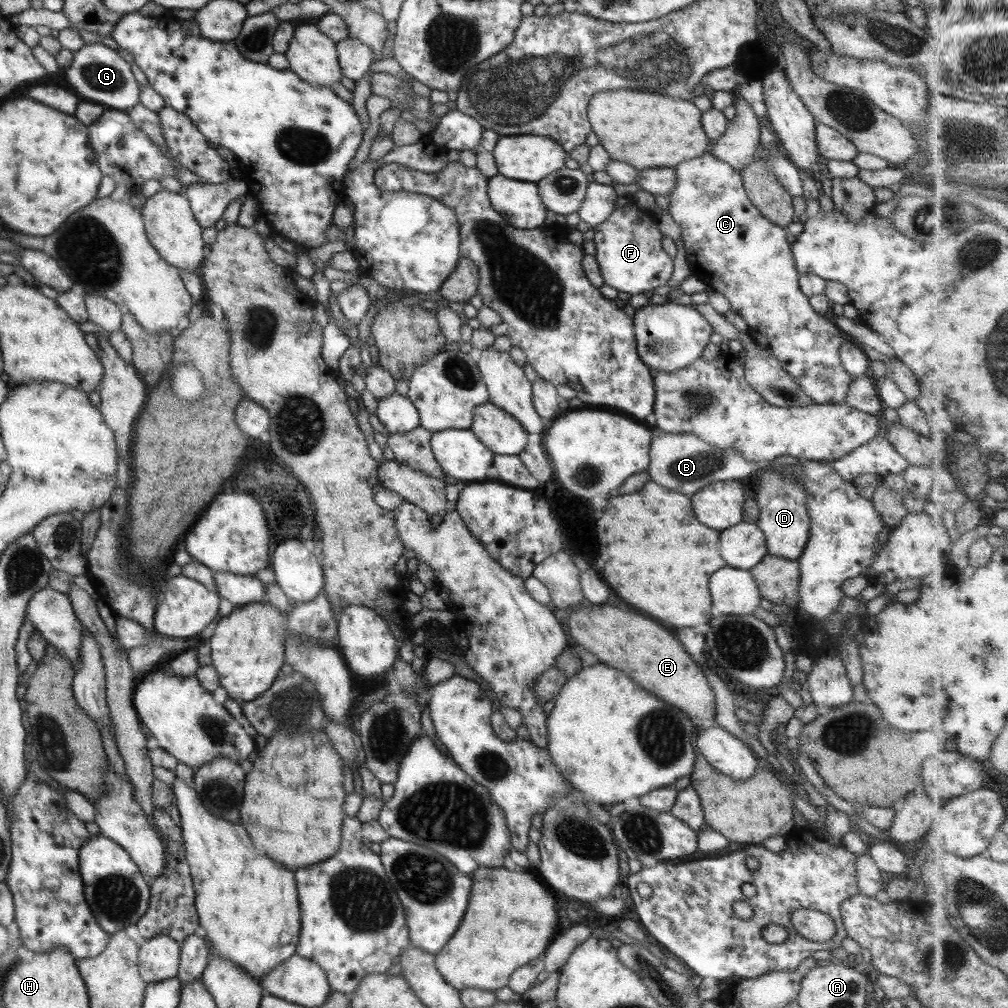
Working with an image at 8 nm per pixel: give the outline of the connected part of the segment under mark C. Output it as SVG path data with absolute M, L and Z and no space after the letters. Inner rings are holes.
M705 152L697 158L690 158L680 162L677 167L673 168L673 170L675 170L676 183L675 188L666 197L669 203L668 213L679 225L681 241L686 254L686 261L690 266L691 274L698 276L698 278L701 279L701 282L704 282L707 287L719 292L719 294L723 294L730 304L730 310L734 310L739 314L742 320L747 324L748 329L746 332L753 341L755 341L755 344L760 349L771 353L772 357L780 360L780 365L784 372L795 379L796 385L800 386L804 395L811 398L812 402L817 404L842 404L846 397L848 386L853 379L845 372L845 370L843 370L840 363L838 348L845 340L843 340L841 335L839 335L840 329L837 329L837 327L826 320L823 315L814 312L812 306L808 303L808 298L800 291L798 285L798 274L796 273L793 257L791 256L790 244L787 243L787 240L785 239L785 231L783 231L781 226L775 226L774 223L763 218L762 213L752 205L745 190L743 190L743 182L741 182L739 171L731 169L731 166L726 162L715 158L709 152Z

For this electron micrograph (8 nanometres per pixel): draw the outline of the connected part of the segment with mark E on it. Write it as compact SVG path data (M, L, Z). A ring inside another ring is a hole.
M582 603L576 610L564 616L574 642L587 652L591 652L593 656L597 656L603 664L625 672L643 690L655 694L667 704L671 702L671 706L685 712L692 726L698 728L697 731L712 724L716 714L716 696L706 679L706 672L701 672L699 666L689 660L687 652L667 630L663 630L661 626L657 626L655 622L643 616L623 612L613 606ZM641 668L643 668L643 676L641 676Z

